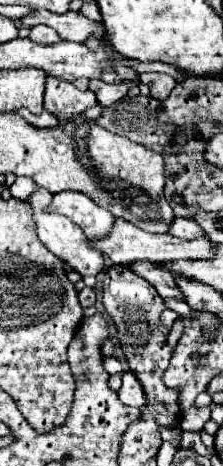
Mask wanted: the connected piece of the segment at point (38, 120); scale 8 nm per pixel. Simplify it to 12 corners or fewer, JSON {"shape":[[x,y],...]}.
{"shape":[[29,110],[19,114],[37,128],[57,126],[57,118],[43,110],[33,114]]}

